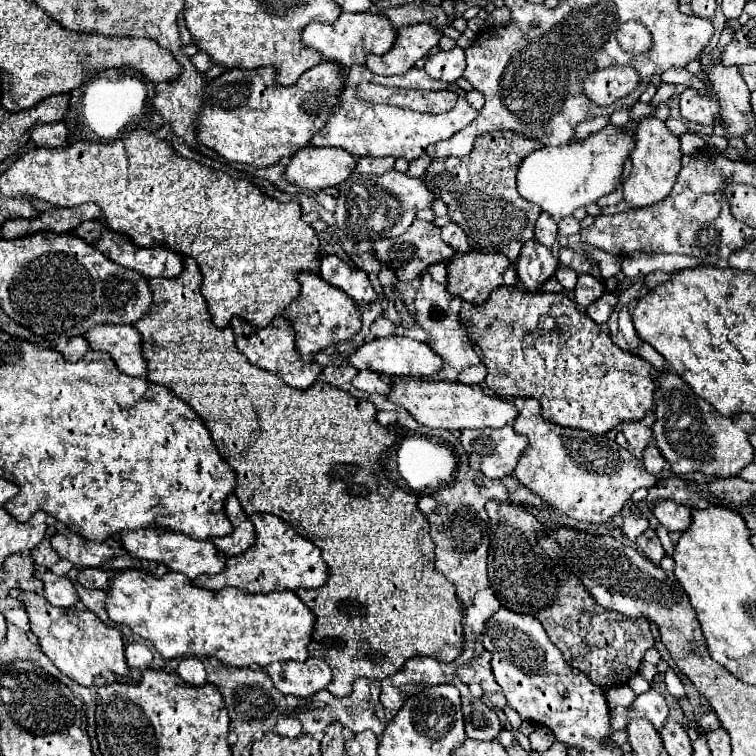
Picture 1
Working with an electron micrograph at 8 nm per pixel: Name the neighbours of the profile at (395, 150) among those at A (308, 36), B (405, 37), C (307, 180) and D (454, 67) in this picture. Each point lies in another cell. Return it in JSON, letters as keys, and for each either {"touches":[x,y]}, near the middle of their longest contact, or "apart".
{"A":{"touches":[357,63]},"B":{"touches":[386,75]},"C":{"touches":[334,147]},"D":{"touches":[436,78]}}

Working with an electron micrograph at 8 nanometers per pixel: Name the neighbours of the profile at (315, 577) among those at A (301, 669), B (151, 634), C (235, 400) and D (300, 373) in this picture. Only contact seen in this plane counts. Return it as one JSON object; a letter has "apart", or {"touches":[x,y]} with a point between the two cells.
{"A":"apart","B":{"touches":[239,589]},"C":{"touches":[305,538]},"D":"apart"}

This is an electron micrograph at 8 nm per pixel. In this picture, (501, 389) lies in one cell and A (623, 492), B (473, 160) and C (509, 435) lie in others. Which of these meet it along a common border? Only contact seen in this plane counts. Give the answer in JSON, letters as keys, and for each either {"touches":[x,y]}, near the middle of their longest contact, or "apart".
{"A":{"touches":[561,424]},"B":{"touches":[494,252]},"C":"apart"}

